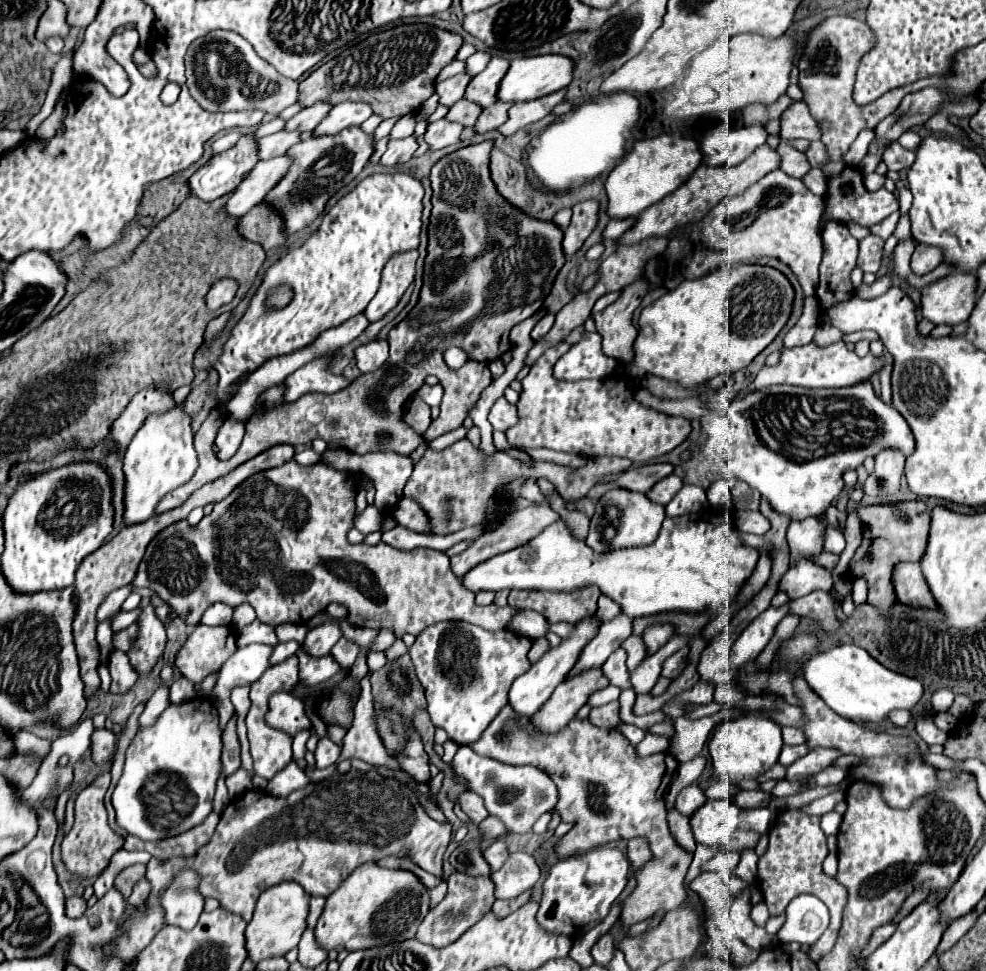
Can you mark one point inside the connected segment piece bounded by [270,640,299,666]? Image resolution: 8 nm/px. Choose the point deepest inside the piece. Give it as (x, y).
(283, 650)

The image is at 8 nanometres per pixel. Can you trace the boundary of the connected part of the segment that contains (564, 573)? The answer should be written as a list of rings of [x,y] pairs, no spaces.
[[[702,510],[688,516],[666,518],[660,536],[650,546],[616,550],[598,558],[584,540],[576,540],[566,524],[558,520],[526,546],[498,554],[464,574],[462,586],[470,592],[480,590],[560,590],[570,592],[596,584],[602,594],[620,604],[630,618],[660,612],[702,614],[738,600],[742,586],[752,576],[760,552],[746,546],[734,522],[726,522],[718,510]]]

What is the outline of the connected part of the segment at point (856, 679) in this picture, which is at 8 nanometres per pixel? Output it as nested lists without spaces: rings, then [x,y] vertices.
[[[836,646],[826,652],[818,652],[806,660],[802,668],[802,678],[814,694],[818,694],[826,706],[848,720],[880,722],[894,708],[912,710],[922,698],[922,682],[886,670],[880,662],[874,662],[866,650],[860,646]]]

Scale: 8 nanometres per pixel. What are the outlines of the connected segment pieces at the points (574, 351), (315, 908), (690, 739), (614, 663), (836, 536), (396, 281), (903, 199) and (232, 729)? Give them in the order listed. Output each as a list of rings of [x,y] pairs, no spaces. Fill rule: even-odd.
[[[584,332],[582,340],[576,342],[554,366],[554,376],[558,380],[604,380],[610,378],[618,372],[618,364],[610,358],[606,358],[602,354],[602,346],[600,346],[602,338],[598,332]]]
[[[314,896],[310,900],[310,914],[308,914],[308,928],[316,928],[316,922],[324,910],[324,904],[326,904],[326,898],[322,896]]]
[[[734,709],[732,712],[724,710],[724,712],[718,712],[714,716],[708,716],[708,718],[698,718],[698,720],[690,720],[690,718],[678,718],[674,720],[674,726],[676,726],[676,734],[674,734],[674,740],[672,740],[672,756],[678,760],[678,764],[684,764],[684,762],[690,762],[692,758],[696,758],[704,744],[708,742],[712,730],[716,728],[716,724],[724,718],[734,718],[734,716],[740,716],[745,714],[743,710]]]
[[[618,648],[602,666],[604,674],[610,678],[610,684],[618,686],[618,688],[632,688],[630,684],[630,674],[626,668],[626,650]]]
[[[826,512],[818,514],[816,516],[818,520],[824,522],[824,540],[822,540],[822,550],[824,552],[830,552],[830,554],[842,554],[844,546],[846,546],[846,540],[842,536],[842,532],[838,528],[834,528],[828,518],[826,518]]]
[[[392,254],[382,270],[382,280],[376,296],[366,308],[366,316],[370,320],[378,320],[386,316],[398,300],[402,298],[402,290],[406,290],[414,282],[414,260],[418,254]]]
[[[900,187],[899,192],[899,211],[901,214],[905,214],[909,211],[912,205],[913,196],[910,190],[906,187]]]
[[[232,716],[230,722],[226,724],[222,742],[224,742],[224,750],[222,750],[224,770],[226,770],[226,774],[234,774],[240,768],[240,742],[238,742],[238,734],[236,734],[236,716]]]

